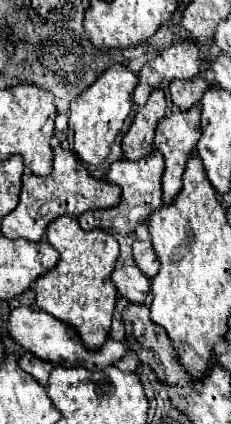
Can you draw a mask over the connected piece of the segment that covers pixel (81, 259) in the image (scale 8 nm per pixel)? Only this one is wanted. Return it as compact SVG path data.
M69 215L53 219L53 223L49 223L45 231L45 237L59 251L59 261L51 271L35 281L37 307L77 327L83 343L89 349L97 349L107 341L111 329L117 289L111 283L109 275L119 257L119 243L107 231L83 231L77 219Z

